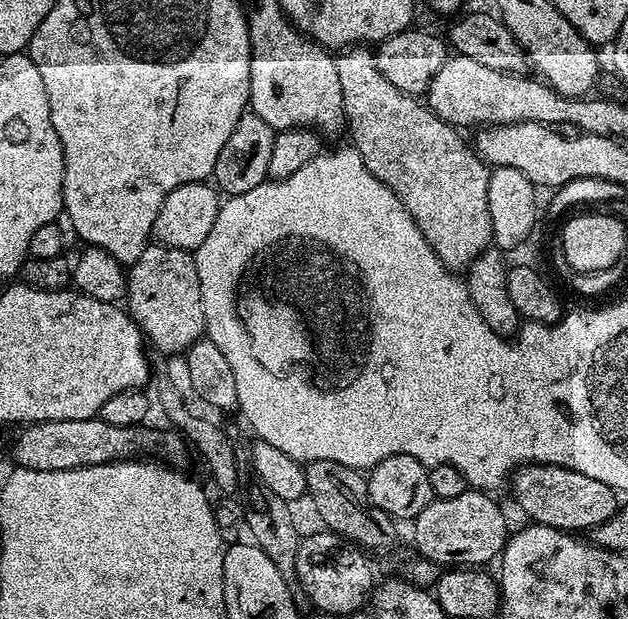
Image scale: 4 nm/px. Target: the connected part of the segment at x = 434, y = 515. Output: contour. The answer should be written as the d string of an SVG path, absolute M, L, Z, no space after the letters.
M467 490L457 498L434 499L431 504L424 506L424 510L420 510L420 514L412 521L417 555L435 566L486 566L489 560L497 561L506 546L508 531L506 532L506 516L494 500L497 499L491 493Z

